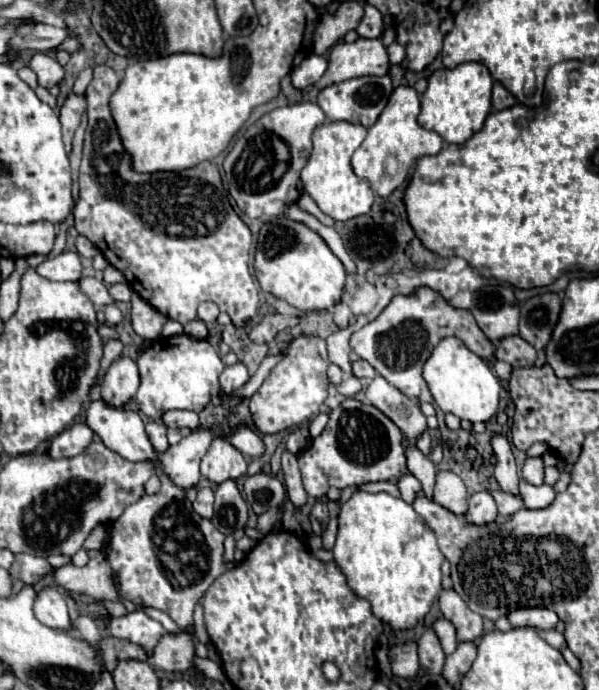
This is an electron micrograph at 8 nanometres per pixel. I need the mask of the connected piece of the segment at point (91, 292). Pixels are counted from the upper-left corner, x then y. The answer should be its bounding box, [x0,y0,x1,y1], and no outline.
[81,278,115,306]

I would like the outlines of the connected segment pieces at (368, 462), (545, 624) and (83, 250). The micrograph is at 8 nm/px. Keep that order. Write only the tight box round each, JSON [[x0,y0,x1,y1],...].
[[299,398,407,496],[507,608,559,630],[75,236,99,258]]

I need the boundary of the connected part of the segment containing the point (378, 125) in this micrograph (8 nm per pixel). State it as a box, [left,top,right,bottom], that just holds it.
[351,86,443,198]

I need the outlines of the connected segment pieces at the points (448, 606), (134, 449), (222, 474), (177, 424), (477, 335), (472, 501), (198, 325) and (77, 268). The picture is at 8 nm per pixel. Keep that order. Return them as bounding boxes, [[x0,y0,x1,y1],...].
[[439,590,483,642],[87,400,157,462],[201,438,247,482],[163,410,199,430],[349,288,495,398],[465,492,497,526],[184,319,208,339],[37,252,81,282]]

